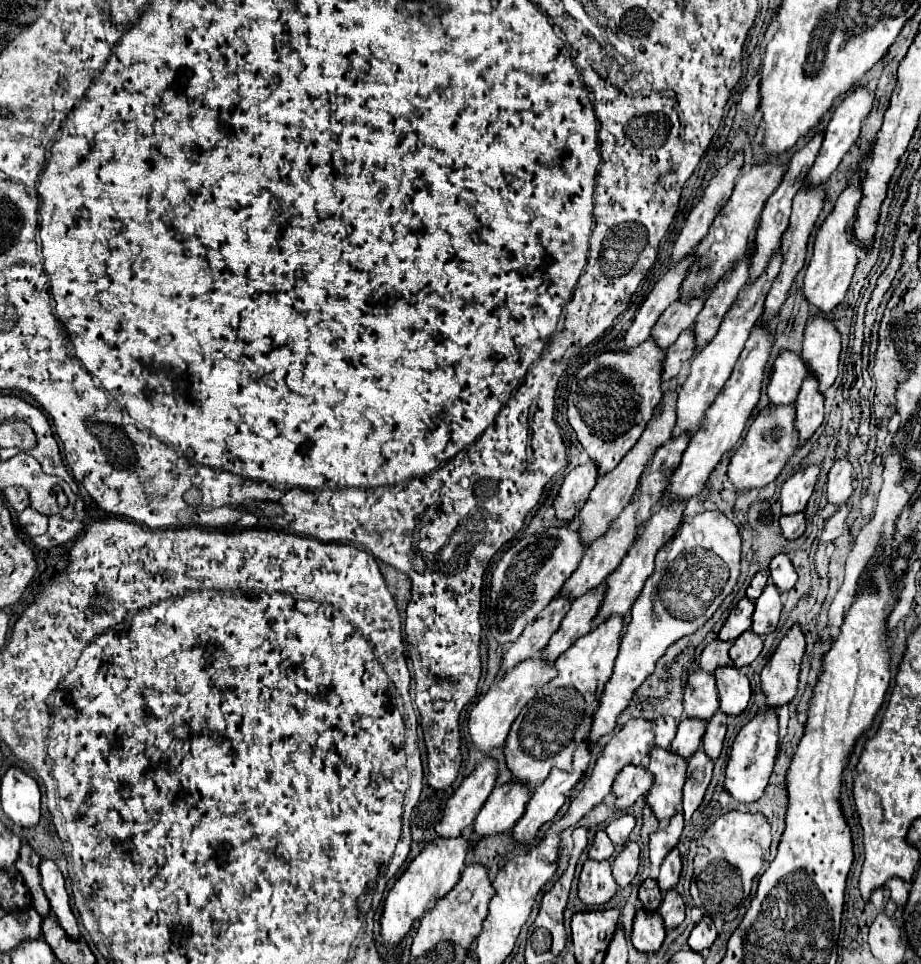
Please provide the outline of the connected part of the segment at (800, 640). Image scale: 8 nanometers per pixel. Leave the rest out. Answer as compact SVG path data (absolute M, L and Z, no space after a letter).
M791 627L789 633L777 645L773 657L761 671L761 691L765 695L765 709L779 709L787 705L799 689L799 665L805 655L805 635L799 627Z

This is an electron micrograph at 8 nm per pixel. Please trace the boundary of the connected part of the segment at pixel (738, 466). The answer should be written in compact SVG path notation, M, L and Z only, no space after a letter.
M793 405L765 407L753 419L741 447L731 457L727 477L737 489L743 489L743 491L765 487L771 481L775 481L775 477L785 467L787 459L795 455L795 451L797 451L797 431L793 429Z

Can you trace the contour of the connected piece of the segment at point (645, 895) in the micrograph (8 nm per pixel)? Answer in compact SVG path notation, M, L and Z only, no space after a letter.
M645 879L643 885L639 887L639 899L643 903L645 909L649 911L657 911L661 905L661 891L655 879Z

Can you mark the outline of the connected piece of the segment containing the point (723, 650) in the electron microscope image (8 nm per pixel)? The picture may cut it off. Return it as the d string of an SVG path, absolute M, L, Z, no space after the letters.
M715 639L711 641L703 651L701 651L701 657L699 657L699 667L703 671L709 671L713 673L717 667L721 665L729 665L729 647L733 643L731 641L721 641L721 639Z

